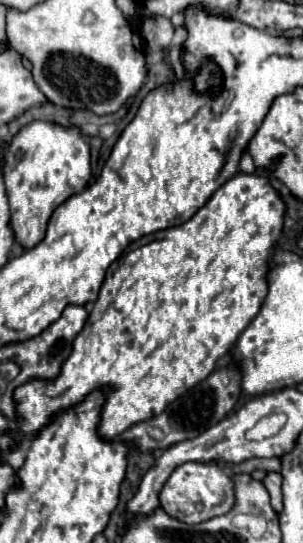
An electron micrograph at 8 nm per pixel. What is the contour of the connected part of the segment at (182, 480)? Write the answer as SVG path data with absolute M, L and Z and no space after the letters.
M183 463L165 481L159 493L159 503L159 507L173 519L183 523L203 523L231 511L235 503L233 481L217 463Z

